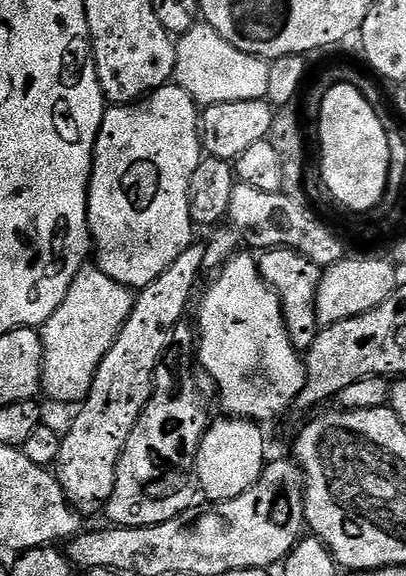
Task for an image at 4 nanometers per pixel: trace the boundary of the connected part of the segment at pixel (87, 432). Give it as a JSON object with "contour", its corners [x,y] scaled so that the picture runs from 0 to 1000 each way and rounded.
{"contour":[[[475,424],[377,486],[355,503],[333,510],[333,526],[318,542],[318,556],[293,578],[293,589],[259,611],[259,625],[249,625],[244,644],[229,653],[229,667],[219,674],[212,691],[204,693],[175,741],[155,753],[155,769],[140,804],[140,828],[150,847],[160,854],[165,870],[197,894],[234,892],[261,887],[268,868],[278,861],[278,840],[288,833],[288,806],[298,799],[298,785],[337,736],[337,729],[352,719],[357,701],[367,701],[372,682],[382,672],[382,641],[406,611],[416,604],[416,590],[426,590],[426,576],[453,557],[451,543],[461,530],[483,516],[480,495],[490,490],[490,474],[505,469],[507,425]]]}

